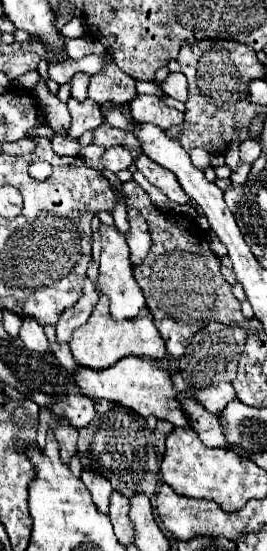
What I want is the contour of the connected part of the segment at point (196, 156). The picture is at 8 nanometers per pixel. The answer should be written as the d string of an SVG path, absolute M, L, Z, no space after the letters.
M191 150L191 162L193 162L195 168L199 168L199 170L203 170L203 172L211 166L209 154L205 154L205 152L201 152L201 150Z

